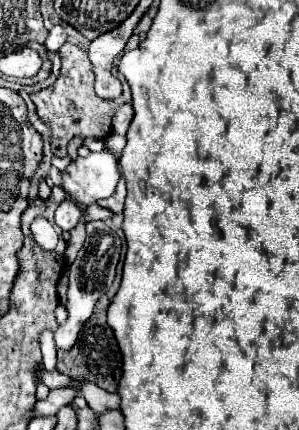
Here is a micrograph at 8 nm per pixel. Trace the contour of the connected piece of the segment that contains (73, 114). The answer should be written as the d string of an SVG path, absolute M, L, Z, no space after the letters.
M66 42L60 48L58 54L60 54L60 60L62 60L58 80L48 88L44 88L36 94L30 94L30 100L36 106L38 118L44 124L50 126L52 152L56 156L66 156L66 144L74 136L106 138L112 132L112 116L116 114L116 108L122 106L124 102L131 102L132 93L125 77L116 68L114 71L118 73L118 78L122 84L122 96L116 98L116 100L98 98L96 92L94 92L94 72L92 72L92 62L88 60L88 54L82 52L82 48L78 48L76 44L70 44L70 42Z

